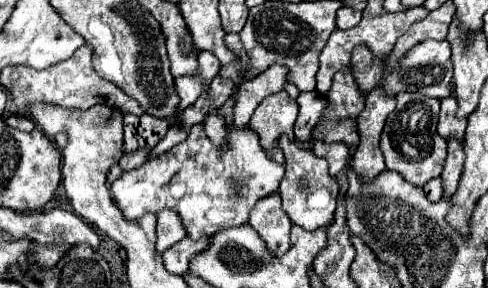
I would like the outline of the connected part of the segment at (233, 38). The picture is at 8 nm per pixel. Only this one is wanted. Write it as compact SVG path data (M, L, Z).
M226 34L224 42L236 56L234 62L220 66L220 76L232 80L234 84L234 92L218 108L226 122L228 144L224 148L214 146L204 134L204 126L196 124L186 138L188 142L176 144L162 156L142 164L132 172L124 172L112 184L112 196L126 220L140 220L146 212L158 214L160 210L174 210L184 224L186 236L198 240L202 236L214 236L218 230L246 224L254 204L278 190L278 184L284 176L284 166L266 158L256 130L250 130L248 126L238 128L232 124L236 92L248 72L248 52L244 50L238 34Z

